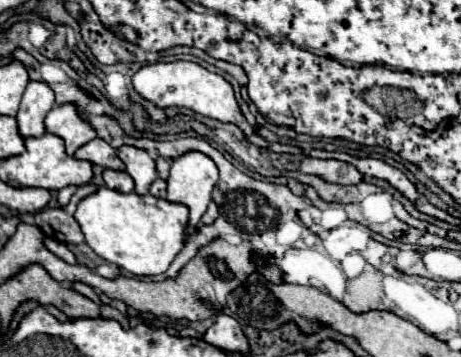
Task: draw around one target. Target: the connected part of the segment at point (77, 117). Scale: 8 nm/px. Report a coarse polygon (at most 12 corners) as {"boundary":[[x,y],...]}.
{"boundary":[[75,102],[53,106],[47,132],[65,140],[67,154],[97,136]]}

